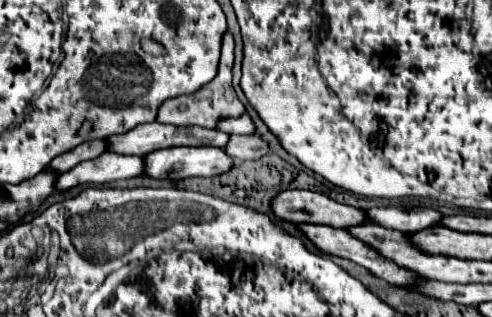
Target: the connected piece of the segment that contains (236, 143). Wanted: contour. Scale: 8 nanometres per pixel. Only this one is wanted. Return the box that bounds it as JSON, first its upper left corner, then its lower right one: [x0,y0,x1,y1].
[225,135,269,161]

